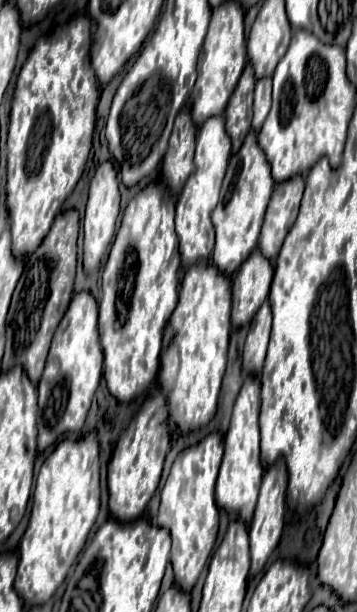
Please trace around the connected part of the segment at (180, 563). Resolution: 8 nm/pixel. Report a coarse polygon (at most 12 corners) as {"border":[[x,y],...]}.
{"border":[[218,432],[186,448],[162,490],[174,580],[192,592],[218,536]]}

